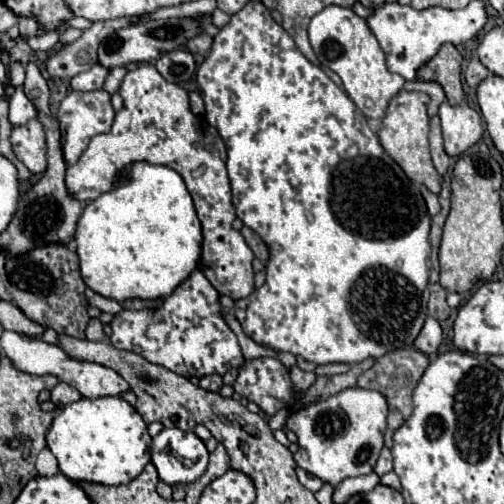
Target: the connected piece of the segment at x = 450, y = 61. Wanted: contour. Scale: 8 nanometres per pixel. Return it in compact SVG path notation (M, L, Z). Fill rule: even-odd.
M443 44L433 60L419 70L419 80L435 80L443 86L451 104L461 104L461 54L453 44Z

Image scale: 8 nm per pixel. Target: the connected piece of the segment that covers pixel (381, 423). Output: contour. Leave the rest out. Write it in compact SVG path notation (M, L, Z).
M357 386L321 400L307 410L291 414L287 428L297 436L297 466L321 478L323 482L329 482L331 486L337 486L345 478L373 472L373 466L383 448L387 412L387 400L381 392Z

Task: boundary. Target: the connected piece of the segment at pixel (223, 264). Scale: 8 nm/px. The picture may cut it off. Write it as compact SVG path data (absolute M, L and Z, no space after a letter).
M139 64L137 70L127 72L119 94L123 96L125 106L117 112L111 132L95 136L79 162L67 168L65 184L69 194L81 204L95 200L113 186L117 170L135 160L173 168L183 176L203 226L199 270L219 294L229 296L231 300L249 296L255 290L251 266L253 250L247 246L241 232L233 228L233 218L237 216L233 216L231 184L225 172L225 144L221 136L217 136L213 126L209 128L203 118L197 118L189 110L187 90L169 84L153 64Z

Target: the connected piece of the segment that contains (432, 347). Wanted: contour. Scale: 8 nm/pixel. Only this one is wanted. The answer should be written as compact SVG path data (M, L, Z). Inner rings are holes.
M427 316L423 330L419 332L419 336L417 336L417 340L415 340L415 346L417 346L421 352L425 352L427 356L435 356L441 340L443 340L443 332L441 332L439 322L437 322L433 316Z

